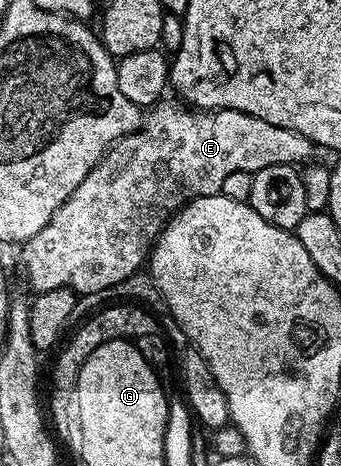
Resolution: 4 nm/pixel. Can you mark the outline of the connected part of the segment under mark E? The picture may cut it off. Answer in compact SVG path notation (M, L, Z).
M158 102L144 113L141 127L117 141L100 162L75 186L75 194L55 210L51 222L20 245L21 268L34 293L72 288L78 294L107 290L142 271L165 225L191 200L216 196L223 178L236 172L258 172L263 166L304 166L314 159L315 146L295 130L271 126L263 118L239 110L202 110L184 103Z

